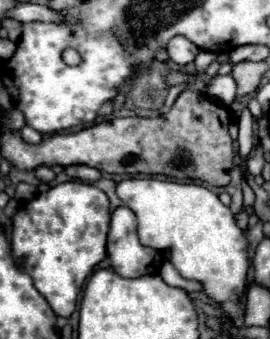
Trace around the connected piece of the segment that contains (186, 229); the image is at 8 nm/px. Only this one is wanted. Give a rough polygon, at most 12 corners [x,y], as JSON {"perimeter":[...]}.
{"perimeter":[[128,178],[144,246],[236,318],[244,232],[198,184]]}

